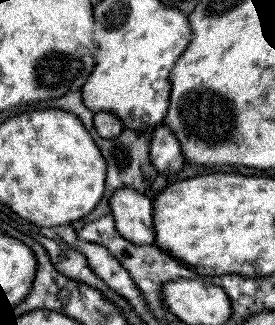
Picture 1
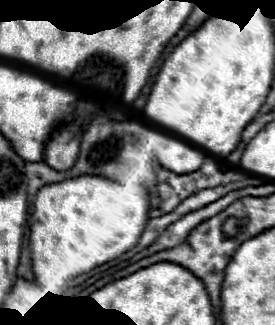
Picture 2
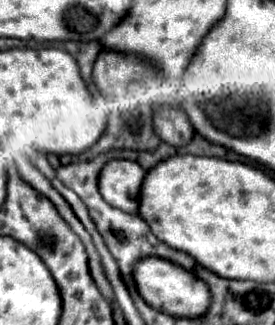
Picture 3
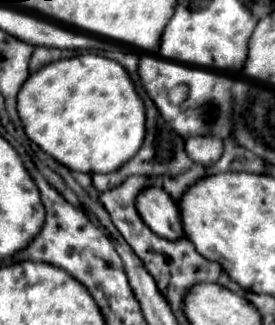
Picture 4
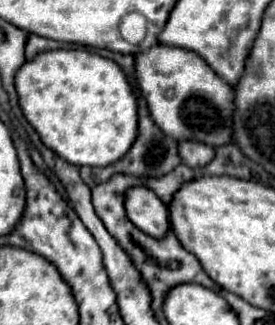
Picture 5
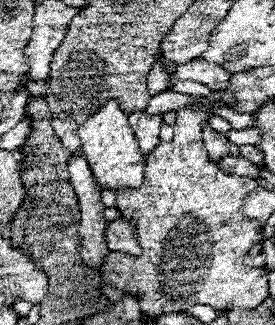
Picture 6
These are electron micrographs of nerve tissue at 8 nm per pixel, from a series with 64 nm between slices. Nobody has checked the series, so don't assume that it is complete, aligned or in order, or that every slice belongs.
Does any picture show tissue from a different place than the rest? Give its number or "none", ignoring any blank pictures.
6

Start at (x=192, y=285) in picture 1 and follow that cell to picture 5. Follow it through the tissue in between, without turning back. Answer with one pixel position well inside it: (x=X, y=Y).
(x=196, y=314)

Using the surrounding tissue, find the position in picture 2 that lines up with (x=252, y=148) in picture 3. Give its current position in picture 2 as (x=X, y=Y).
(x=138, y=67)

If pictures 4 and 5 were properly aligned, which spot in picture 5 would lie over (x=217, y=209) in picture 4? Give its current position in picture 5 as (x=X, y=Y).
(x=196, y=209)

